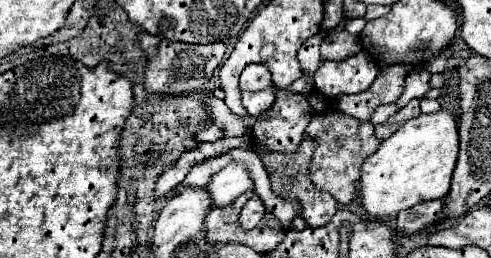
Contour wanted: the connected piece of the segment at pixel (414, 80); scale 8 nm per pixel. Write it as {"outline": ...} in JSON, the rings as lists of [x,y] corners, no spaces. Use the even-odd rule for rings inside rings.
{"outline":[[[422,66],[422,68],[414,68],[408,78],[406,78],[406,88],[402,92],[402,96],[398,98],[398,106],[402,108],[404,104],[408,104],[412,98],[424,98],[426,92],[430,90],[430,72]]]}

